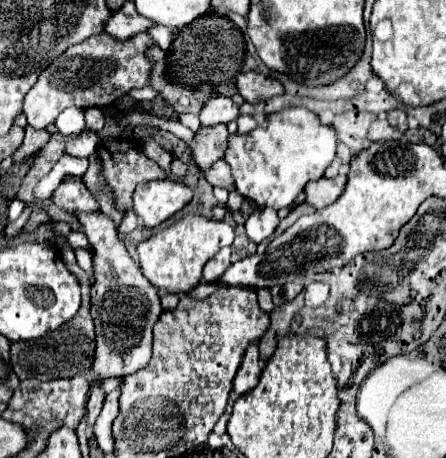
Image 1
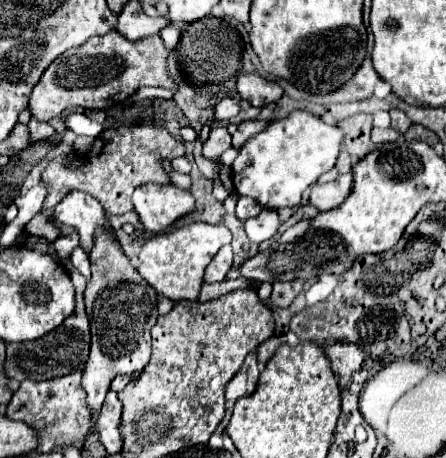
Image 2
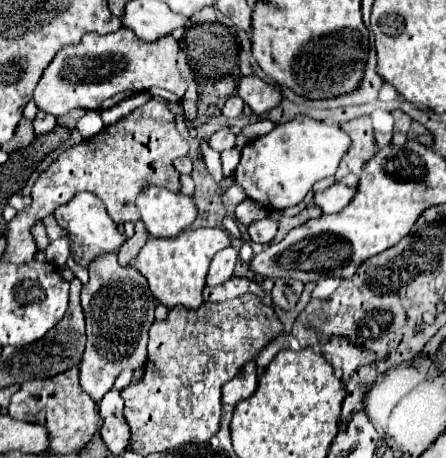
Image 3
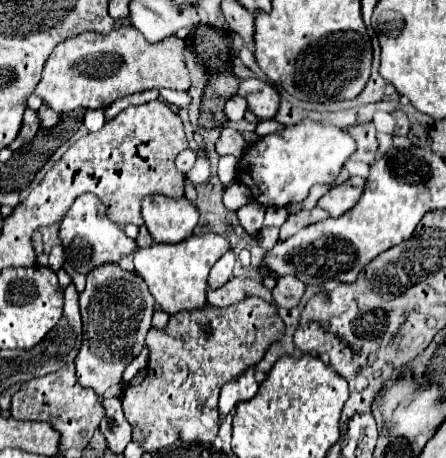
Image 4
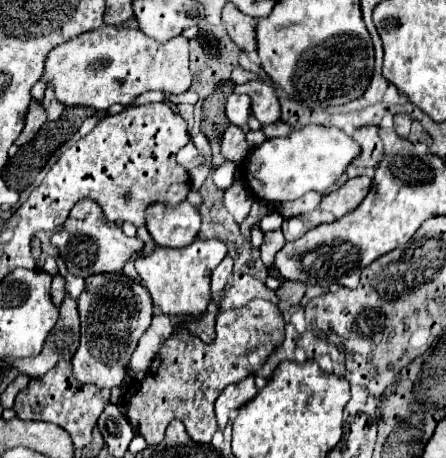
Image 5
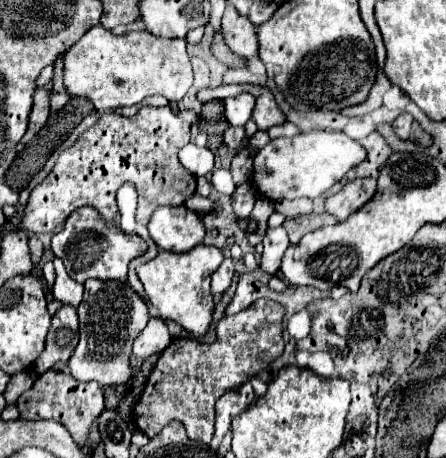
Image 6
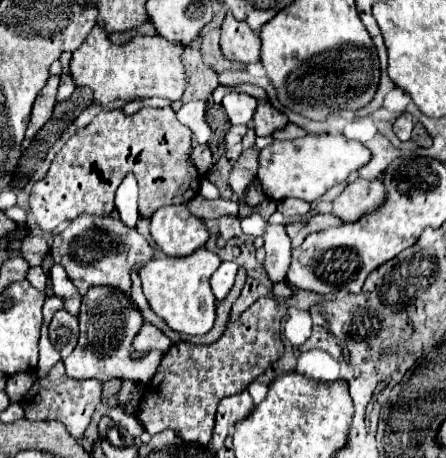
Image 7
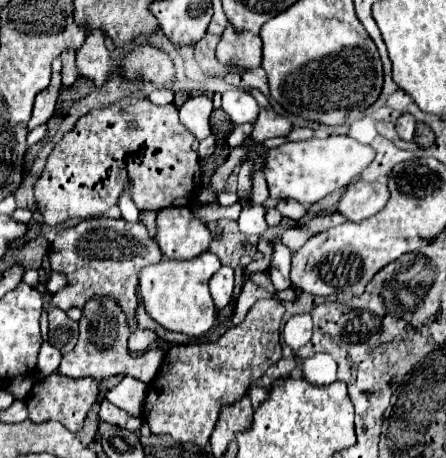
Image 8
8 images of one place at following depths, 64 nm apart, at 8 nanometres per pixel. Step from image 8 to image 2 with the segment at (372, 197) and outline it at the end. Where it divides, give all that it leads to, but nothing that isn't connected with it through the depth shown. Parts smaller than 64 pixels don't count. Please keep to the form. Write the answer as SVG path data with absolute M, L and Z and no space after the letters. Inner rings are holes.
M340 174L336 180L326 184L312 184L310 186L310 204L318 210L332 210L344 202L352 186L352 174Z

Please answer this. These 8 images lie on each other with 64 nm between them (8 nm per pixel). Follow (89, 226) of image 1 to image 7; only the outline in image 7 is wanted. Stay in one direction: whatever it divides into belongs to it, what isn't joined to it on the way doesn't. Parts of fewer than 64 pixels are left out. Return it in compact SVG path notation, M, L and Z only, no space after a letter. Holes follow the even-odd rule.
M88 288L82 298L80 306L80 338L74 352L64 360L66 374L76 380L96 378L100 382L106 380L134 380L134 382L148 382L160 362L136 362L132 358L132 340L136 332L144 324L144 316L140 314L138 306L132 302L130 294L116 292L116 288Z

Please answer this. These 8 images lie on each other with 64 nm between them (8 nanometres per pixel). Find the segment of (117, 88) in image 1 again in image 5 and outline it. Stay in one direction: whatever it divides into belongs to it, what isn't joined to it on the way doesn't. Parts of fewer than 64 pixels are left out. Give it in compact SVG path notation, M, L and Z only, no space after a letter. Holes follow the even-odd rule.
M102 26L92 32L84 32L76 36L74 40L68 40L60 46L56 46L44 64L42 74L46 86L54 88L56 100L64 108L72 106L90 106L94 110L108 110L110 104L132 104L136 96L148 90L160 90L160 92L172 92L182 94L190 88L192 76L188 68L188 40L184 36L176 36L168 42L156 42L150 40L144 32L132 30L132 28L120 28L120 26Z

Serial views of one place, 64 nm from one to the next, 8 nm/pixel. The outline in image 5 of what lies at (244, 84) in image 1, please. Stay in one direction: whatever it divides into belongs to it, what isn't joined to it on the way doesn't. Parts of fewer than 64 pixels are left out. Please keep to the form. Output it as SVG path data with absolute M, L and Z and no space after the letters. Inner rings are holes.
M252 80L246 84L238 84L234 88L234 92L250 96L252 114L258 118L260 124L272 124L280 118L280 104L278 104L274 86L270 86L262 80Z

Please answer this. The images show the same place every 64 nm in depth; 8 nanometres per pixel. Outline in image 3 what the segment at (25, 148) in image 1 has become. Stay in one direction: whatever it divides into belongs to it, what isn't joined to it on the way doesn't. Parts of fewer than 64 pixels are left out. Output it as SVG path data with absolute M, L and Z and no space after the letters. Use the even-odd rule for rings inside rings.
M38 112L36 118L32 120L32 126L34 126L34 134L36 134L36 136L40 136L40 134L48 134L48 132L54 130L54 126L56 126L56 118L50 116L50 114L46 114L46 112L42 112L42 114Z

